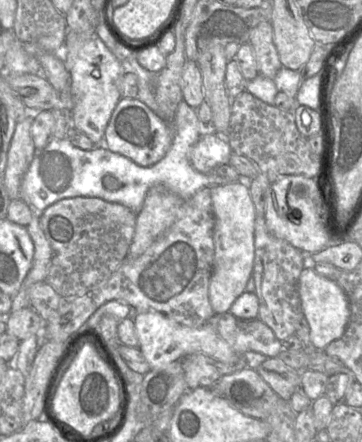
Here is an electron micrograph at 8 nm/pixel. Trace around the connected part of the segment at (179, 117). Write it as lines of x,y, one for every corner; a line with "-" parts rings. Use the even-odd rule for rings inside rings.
181,101
175,118
170,125
173,129
172,144
166,155
151,166
140,166
129,158
110,151
104,146
91,150
75,147
67,138
53,138
45,148
35,151
34,157
26,171
21,187
21,198
38,213
51,204
76,196
98,197
108,202
122,204
138,213
145,195
150,187
162,185
172,193
186,200
205,187
211,187
211,180
205,173
197,171
191,164
189,153
200,137
207,132
215,132
212,124
203,124
196,109
-
111,175
116,178
118,188
106,189
103,177

